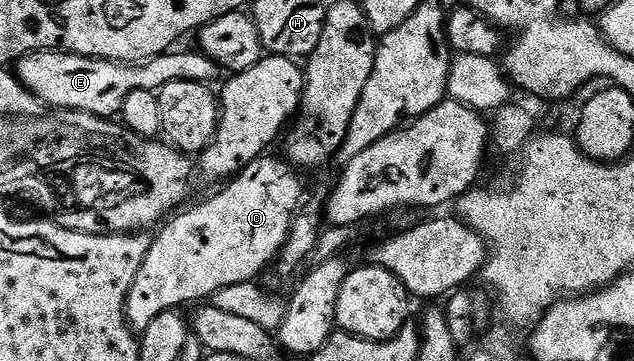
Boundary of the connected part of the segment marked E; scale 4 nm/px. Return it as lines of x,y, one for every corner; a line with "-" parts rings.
194,48
177,50
157,54
155,58
137,64
85,58
65,50
38,50
18,59
16,77
44,106
55,110
79,110
95,114
97,118
113,119
121,115
124,100
133,90
157,92
173,82
214,84
220,75
220,67
208,55

